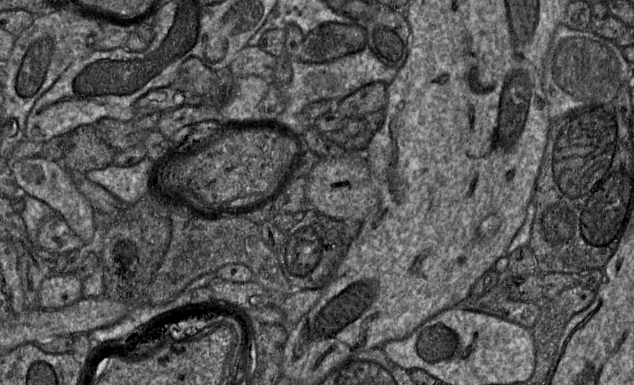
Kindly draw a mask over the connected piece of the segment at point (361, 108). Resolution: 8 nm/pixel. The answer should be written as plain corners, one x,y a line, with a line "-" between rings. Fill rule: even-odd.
382,82
368,84
335,104
335,109
346,119
364,118
385,107
386,89

